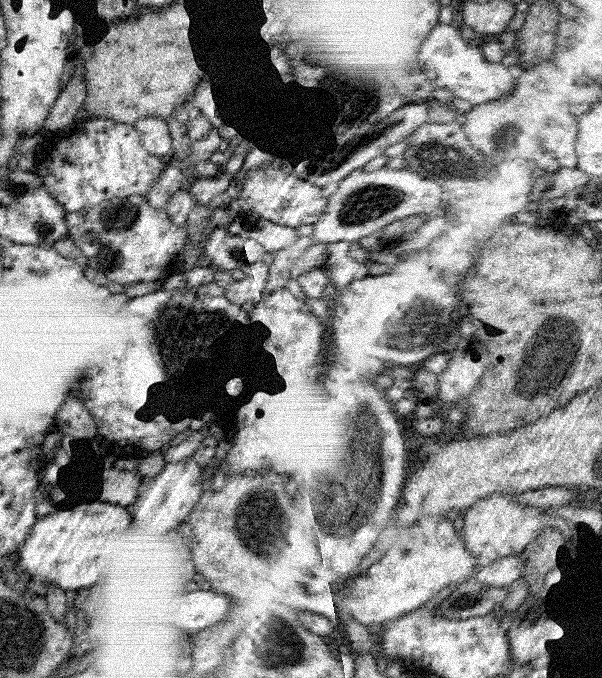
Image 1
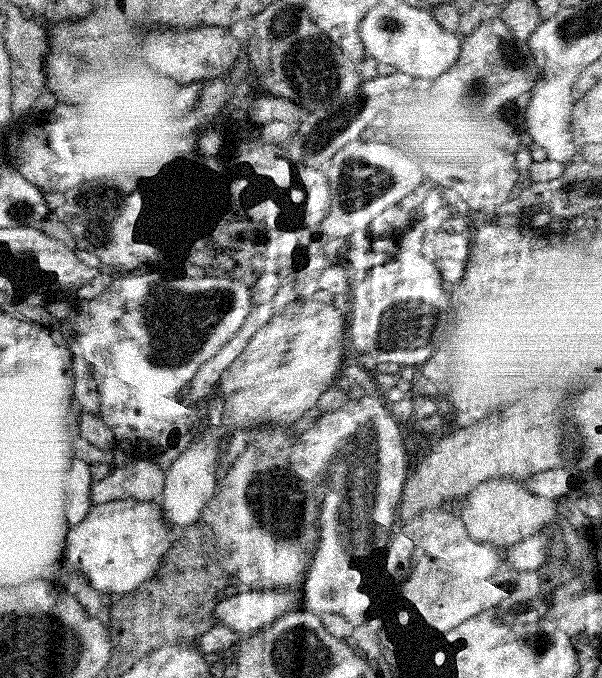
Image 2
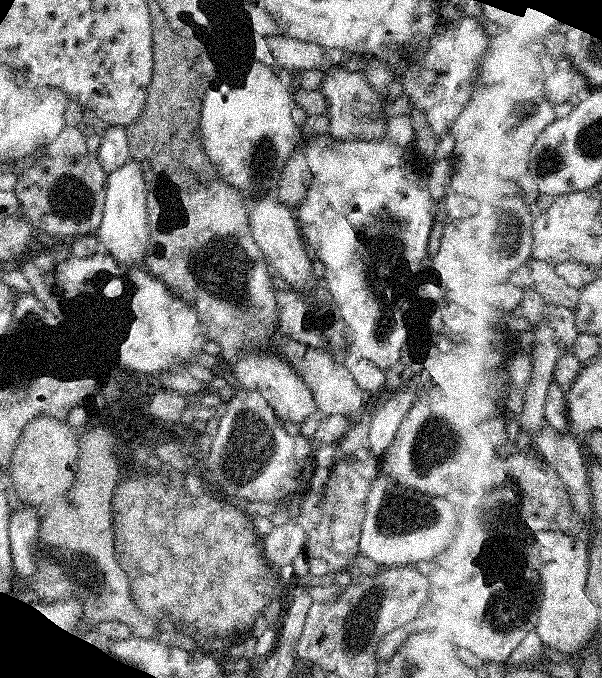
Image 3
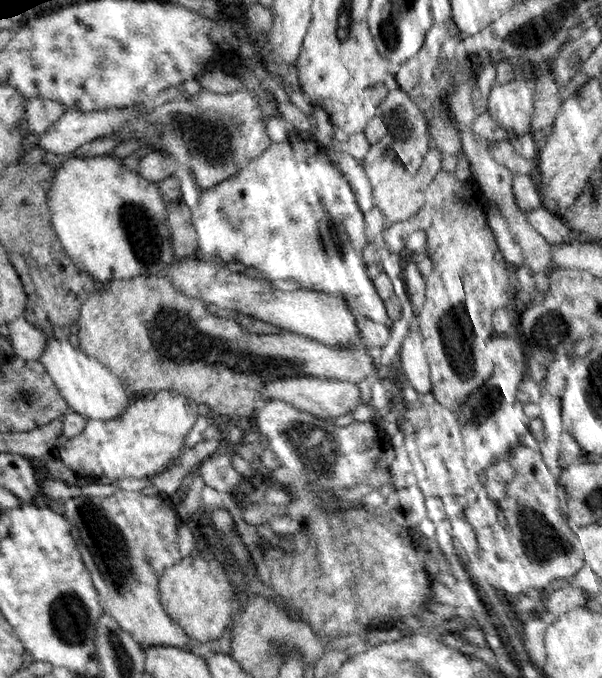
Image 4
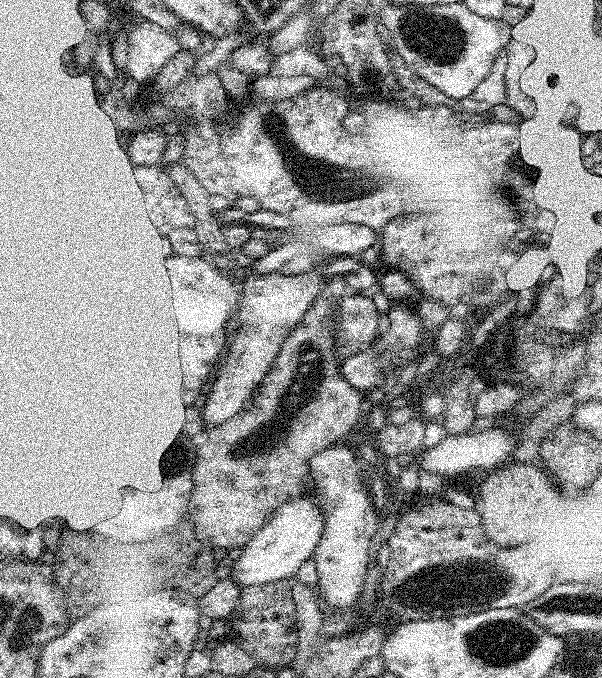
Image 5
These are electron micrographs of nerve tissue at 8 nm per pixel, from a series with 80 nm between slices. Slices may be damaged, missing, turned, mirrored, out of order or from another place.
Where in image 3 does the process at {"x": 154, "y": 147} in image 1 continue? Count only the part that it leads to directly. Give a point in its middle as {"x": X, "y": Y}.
{"x": 601, "y": 303}

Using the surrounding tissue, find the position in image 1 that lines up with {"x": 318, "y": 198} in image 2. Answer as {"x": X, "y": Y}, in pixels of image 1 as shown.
{"x": 318, "y": 203}

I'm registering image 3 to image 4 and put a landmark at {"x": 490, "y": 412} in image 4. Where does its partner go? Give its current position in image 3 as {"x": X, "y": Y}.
{"x": 411, "y": 527}

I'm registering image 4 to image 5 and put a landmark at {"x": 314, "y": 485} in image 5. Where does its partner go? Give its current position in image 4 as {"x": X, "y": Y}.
{"x": 155, "y": 402}

